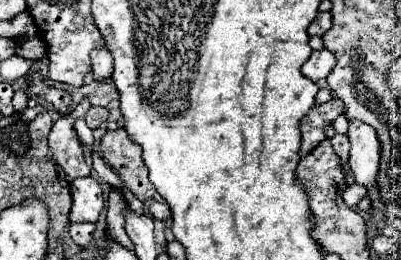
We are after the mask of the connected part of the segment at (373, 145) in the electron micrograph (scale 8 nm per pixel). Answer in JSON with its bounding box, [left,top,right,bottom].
[348,119,380,191]

